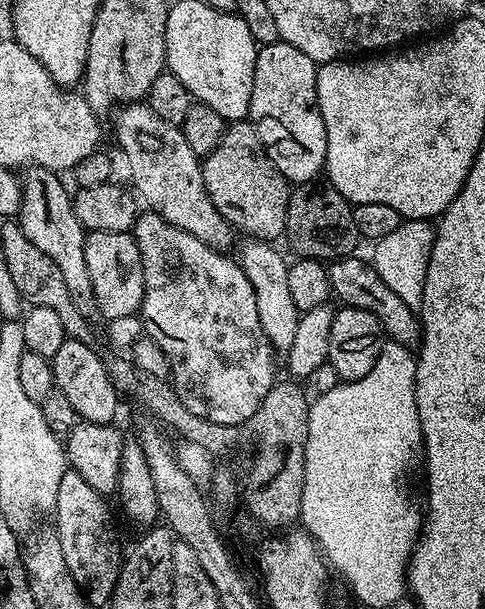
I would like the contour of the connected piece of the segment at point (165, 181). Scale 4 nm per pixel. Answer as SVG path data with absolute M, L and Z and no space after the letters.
M130 103L116 117L117 145L125 152L136 196L144 204L146 201L149 204L146 206L152 212L167 219L167 223L179 227L179 231L195 235L195 239L207 243L215 250L229 251L235 230L227 223L227 219L223 219L223 215L219 215L219 211L215 211L215 203L211 203L203 183L201 161L197 153L191 151L180 128L163 120L148 103Z

